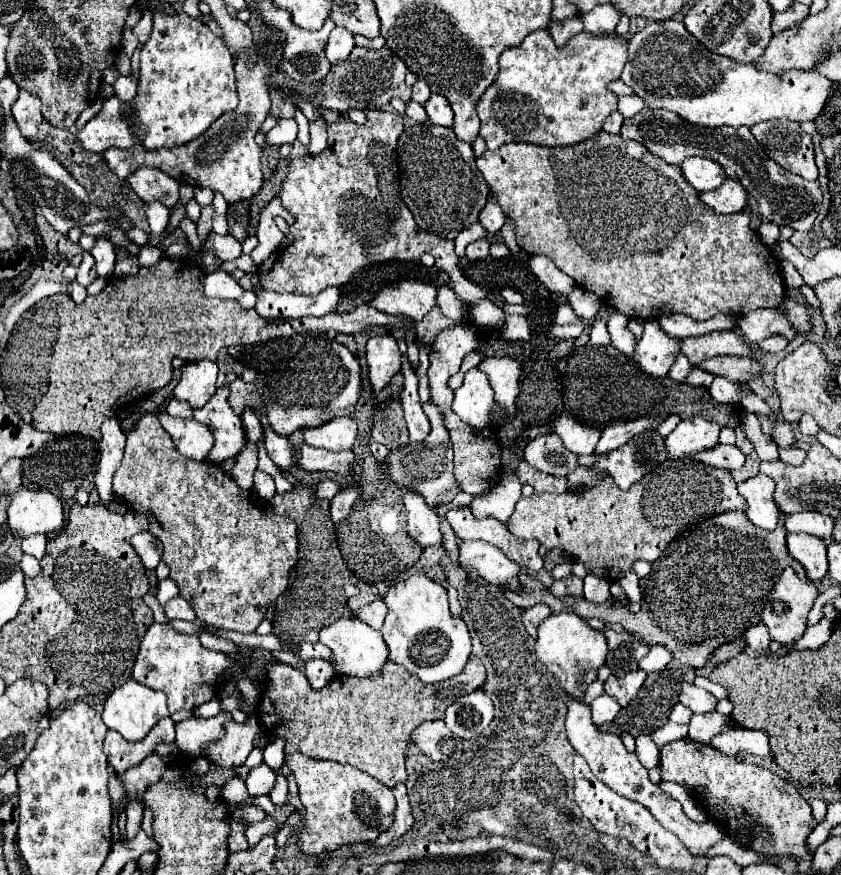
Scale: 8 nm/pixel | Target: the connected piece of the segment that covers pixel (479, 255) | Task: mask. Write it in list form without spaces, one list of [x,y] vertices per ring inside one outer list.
[[[479,239],[473,241],[471,245],[467,245],[467,257],[477,261],[477,259],[485,259],[489,255],[489,241],[487,239]]]

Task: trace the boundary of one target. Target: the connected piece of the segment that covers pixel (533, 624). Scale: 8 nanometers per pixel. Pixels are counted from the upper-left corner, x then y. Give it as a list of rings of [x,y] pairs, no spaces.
[[[535,605],[535,607],[529,607],[527,611],[523,611],[521,621],[523,621],[525,629],[529,631],[529,635],[531,635],[531,637],[537,637],[537,627],[539,627],[539,623],[541,623],[543,619],[547,619],[549,615],[551,615],[549,605]]]

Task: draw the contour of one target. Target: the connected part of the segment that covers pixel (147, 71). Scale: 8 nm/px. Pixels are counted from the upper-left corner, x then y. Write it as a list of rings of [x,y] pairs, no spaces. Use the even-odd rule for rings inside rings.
[[[155,11],[151,37],[141,49],[139,89],[137,95],[131,99],[131,105],[127,105],[119,97],[105,99],[101,111],[81,131],[75,131],[75,137],[81,141],[83,149],[93,153],[103,153],[109,147],[131,149],[133,145],[143,145],[149,151],[157,151],[161,147],[173,149],[197,139],[217,117],[221,117],[225,111],[235,109],[237,103],[239,97],[235,85],[233,57],[223,39],[213,35],[203,21],[197,21],[187,13],[167,15],[162,11]]]

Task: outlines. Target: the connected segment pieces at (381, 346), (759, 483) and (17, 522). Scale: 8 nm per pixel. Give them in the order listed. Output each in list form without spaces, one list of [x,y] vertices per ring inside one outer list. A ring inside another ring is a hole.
[[[375,335],[367,341],[369,381],[379,391],[401,369],[401,351],[391,335]]]
[[[757,473],[755,477],[739,483],[739,493],[747,499],[747,517],[753,525],[773,531],[777,525],[777,519],[781,515],[779,505],[773,499],[775,493],[775,481],[769,475]]]
[[[23,489],[11,499],[7,523],[11,533],[23,539],[33,533],[59,533],[65,525],[63,499],[45,489]]]

